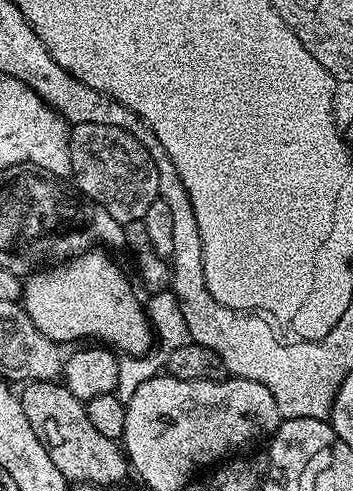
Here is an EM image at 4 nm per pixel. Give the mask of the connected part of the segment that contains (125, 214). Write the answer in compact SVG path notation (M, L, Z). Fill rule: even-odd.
M72 124L69 132L72 182L92 203L103 205L122 225L140 223L159 197L159 173L151 153L131 133L115 125Z

